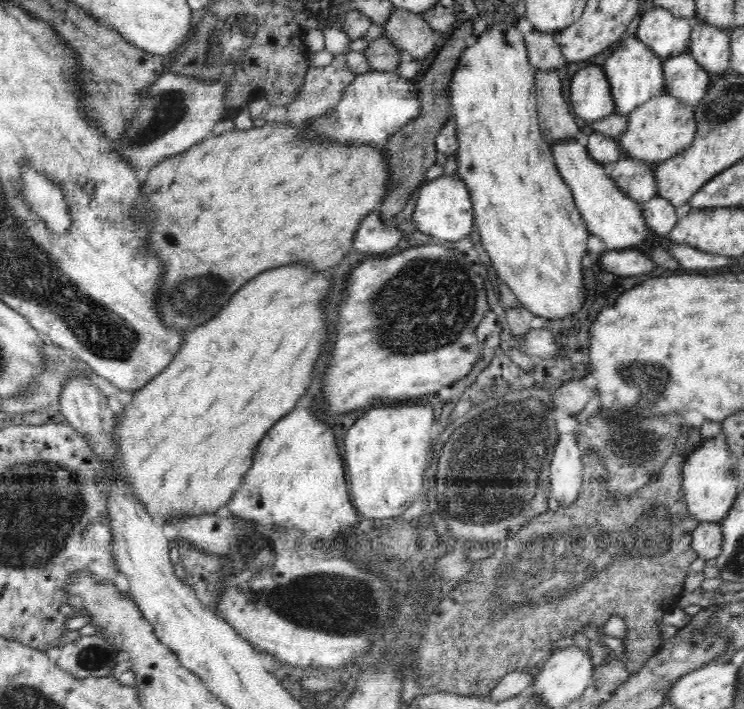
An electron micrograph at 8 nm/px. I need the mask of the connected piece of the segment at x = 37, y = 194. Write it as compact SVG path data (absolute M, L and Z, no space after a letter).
M22 166L20 178L22 200L26 206L44 220L52 234L58 237L66 235L70 231L72 218L62 187L50 182L44 173L34 170L32 166Z

